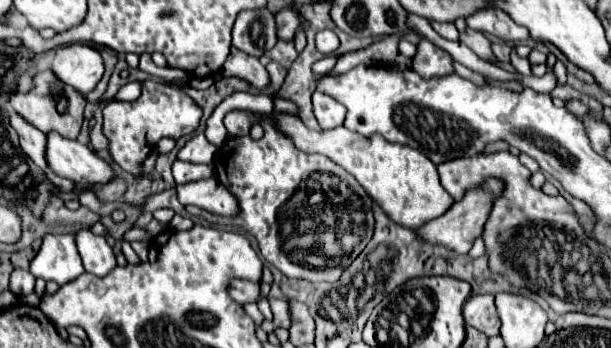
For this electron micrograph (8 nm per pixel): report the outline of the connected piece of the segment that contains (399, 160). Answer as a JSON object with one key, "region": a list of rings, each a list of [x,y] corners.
{"region":[[[236,109],[226,115],[224,123],[232,137],[242,137],[250,133],[252,125],[262,123],[264,117],[270,117],[274,121],[274,127],[286,137],[290,137],[292,143],[304,153],[326,155],[328,159],[344,167],[350,175],[356,177],[356,181],[368,191],[368,195],[384,209],[384,213],[392,221],[398,221],[400,225],[418,229],[428,221],[432,221],[434,217],[440,217],[454,203],[454,199],[440,185],[436,165],[424,153],[418,153],[416,149],[410,149],[400,143],[390,143],[382,135],[364,137],[346,127],[336,127],[330,131],[310,131],[296,115],[280,113],[280,111],[272,111],[266,115],[248,109],[244,111]]]}

